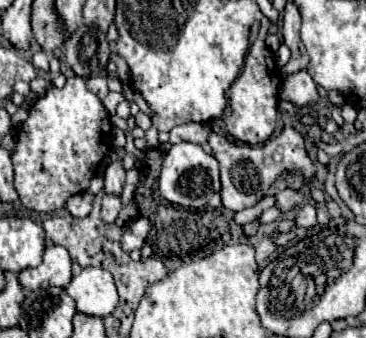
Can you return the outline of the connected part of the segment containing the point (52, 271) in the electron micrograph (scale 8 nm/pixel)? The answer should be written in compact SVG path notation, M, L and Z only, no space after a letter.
M46 246L42 264L22 270L18 280L26 290L40 290L48 286L66 288L72 280L72 258L64 246Z

